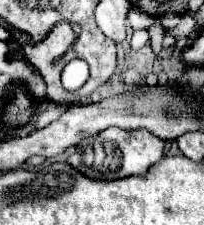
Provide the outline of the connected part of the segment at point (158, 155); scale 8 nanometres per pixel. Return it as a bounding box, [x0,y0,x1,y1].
[67,128,165,180]

